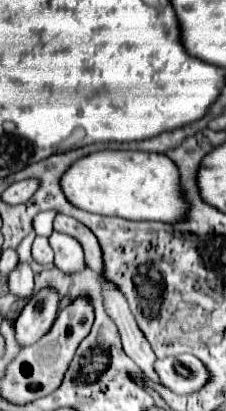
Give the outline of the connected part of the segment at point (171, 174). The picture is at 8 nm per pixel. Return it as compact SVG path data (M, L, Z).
M97 151L75 161L61 179L65 197L79 209L115 215L131 221L183 223L189 219L189 201L181 189L177 165L161 153Z

